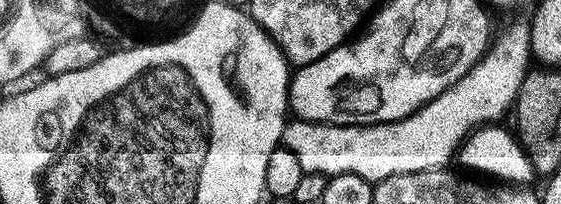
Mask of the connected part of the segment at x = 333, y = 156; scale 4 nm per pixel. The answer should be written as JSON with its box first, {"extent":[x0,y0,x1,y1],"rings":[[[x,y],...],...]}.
{"extent":[284,22,532,186],"rings":[[[524,22],[504,33],[483,60],[456,86],[426,104],[406,120],[373,126],[339,126],[290,122],[286,125],[284,146],[303,166],[305,174],[320,173],[327,178],[359,175],[373,186],[400,174],[436,172],[459,155],[469,136],[483,126],[493,125],[518,103],[520,86],[532,68],[530,24]]]}

